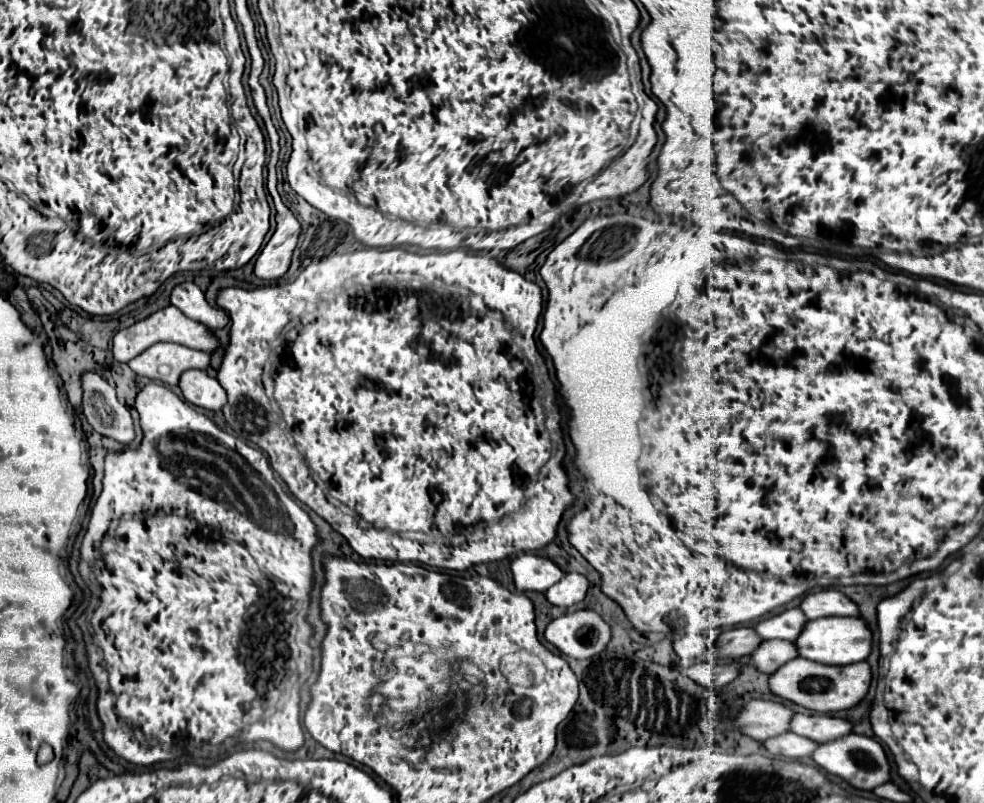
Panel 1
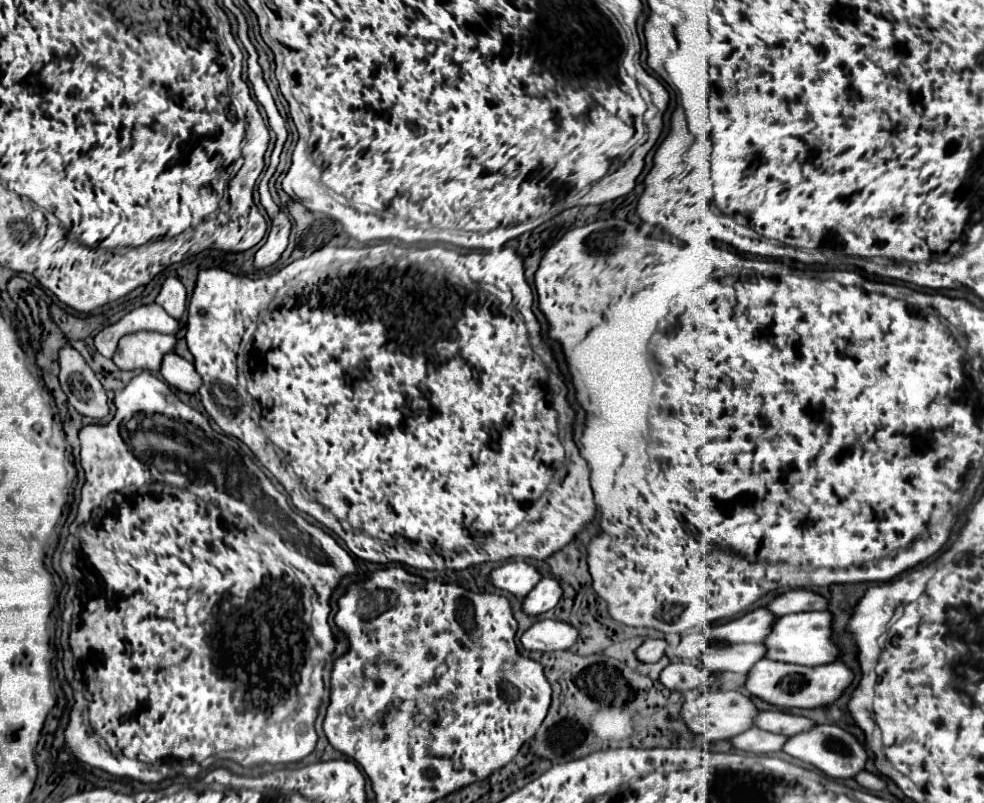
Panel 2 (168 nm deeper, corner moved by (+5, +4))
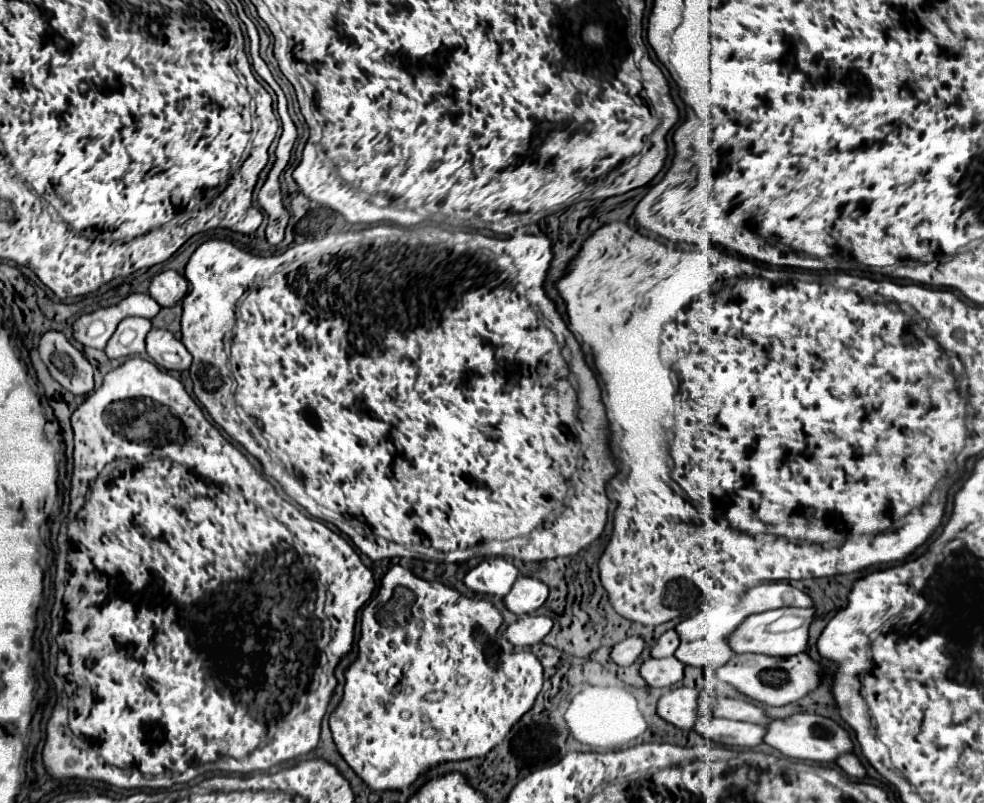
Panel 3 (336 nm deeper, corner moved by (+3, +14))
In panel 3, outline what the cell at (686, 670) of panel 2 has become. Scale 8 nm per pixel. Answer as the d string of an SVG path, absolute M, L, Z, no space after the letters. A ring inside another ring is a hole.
M650 658L642 664L640 674L650 686L672 686L684 678L684 664L674 658Z

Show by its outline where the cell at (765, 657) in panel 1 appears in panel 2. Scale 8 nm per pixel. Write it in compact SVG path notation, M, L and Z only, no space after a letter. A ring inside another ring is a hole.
M728 644L714 648L710 646L702 656L702 668L708 674L720 674L720 672L738 672L746 674L748 666L752 662L758 662L764 658L764 644Z

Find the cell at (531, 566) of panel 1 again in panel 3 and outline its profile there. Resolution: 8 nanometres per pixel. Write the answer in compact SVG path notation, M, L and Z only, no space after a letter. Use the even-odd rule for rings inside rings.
M496 556L482 560L476 568L472 568L464 582L468 588L488 596L506 596L512 584L518 580L520 570L514 566L512 560Z

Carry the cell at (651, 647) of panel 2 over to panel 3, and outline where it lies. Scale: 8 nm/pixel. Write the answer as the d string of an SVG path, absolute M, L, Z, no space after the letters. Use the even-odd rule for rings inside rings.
M630 636L612 648L612 660L620 666L630 666L644 654L646 648L648 644L642 636Z

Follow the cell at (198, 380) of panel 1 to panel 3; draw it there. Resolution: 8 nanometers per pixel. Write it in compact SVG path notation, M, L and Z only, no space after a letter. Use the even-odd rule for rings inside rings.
M154 328L146 336L146 350L148 356L164 370L188 370L192 364L192 356L186 346L176 340L168 330Z

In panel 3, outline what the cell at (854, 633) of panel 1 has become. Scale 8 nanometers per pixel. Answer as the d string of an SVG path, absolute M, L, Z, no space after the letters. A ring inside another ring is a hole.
M778 608L762 614L748 616L742 626L730 636L730 646L734 652L754 652L754 654L766 654L766 656L794 656L798 652L806 652L808 646L808 632L814 622L814 608Z

